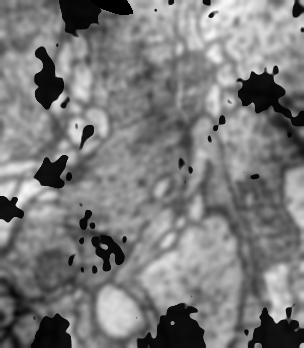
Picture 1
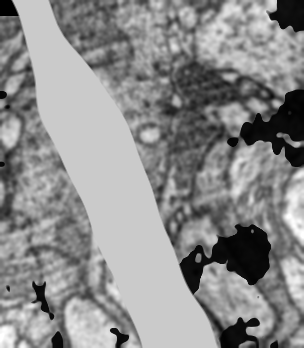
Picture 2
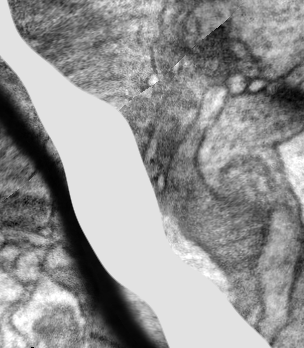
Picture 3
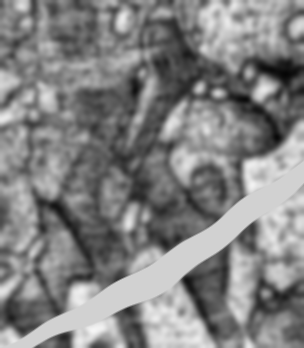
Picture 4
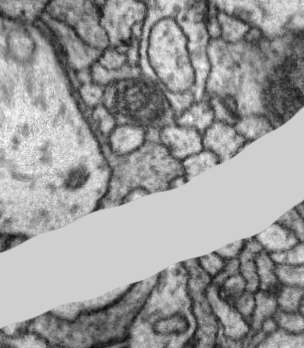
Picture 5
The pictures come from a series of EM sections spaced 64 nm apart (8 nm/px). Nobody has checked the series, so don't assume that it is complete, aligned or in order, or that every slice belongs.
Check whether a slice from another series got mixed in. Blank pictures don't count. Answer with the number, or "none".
5

